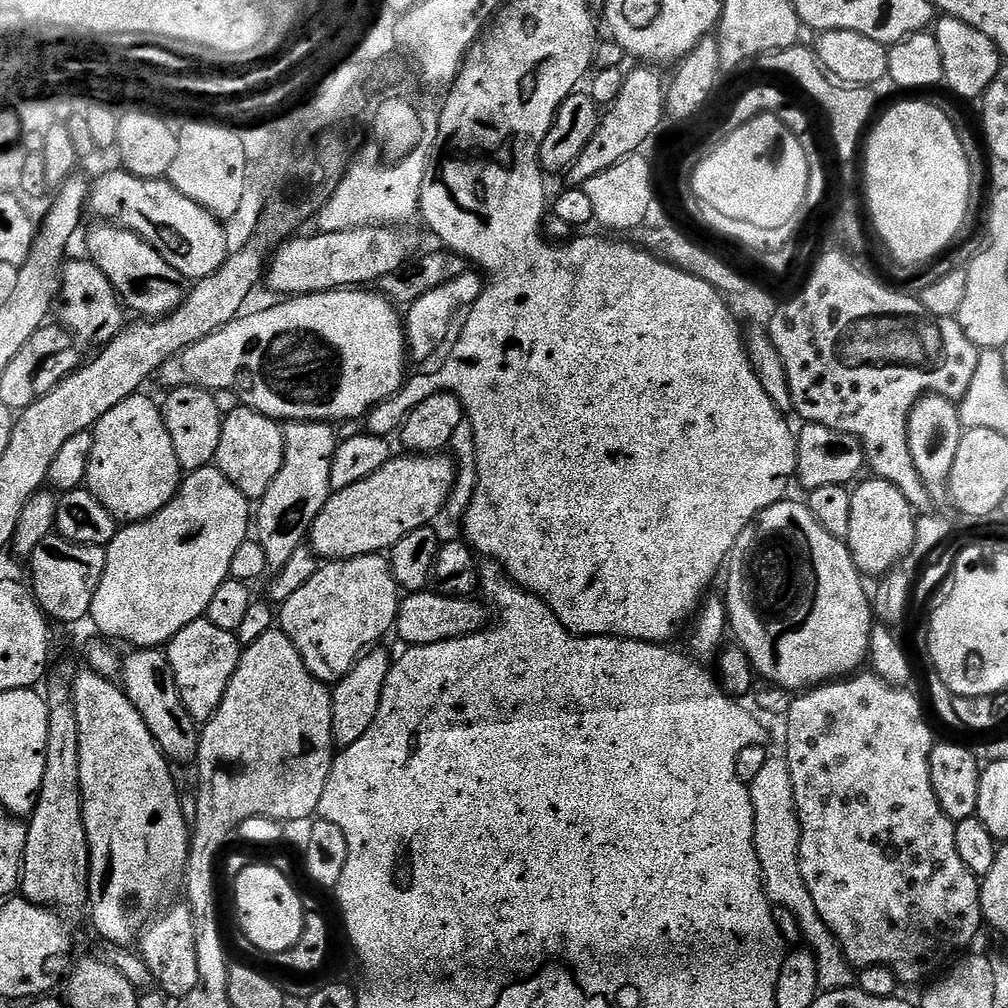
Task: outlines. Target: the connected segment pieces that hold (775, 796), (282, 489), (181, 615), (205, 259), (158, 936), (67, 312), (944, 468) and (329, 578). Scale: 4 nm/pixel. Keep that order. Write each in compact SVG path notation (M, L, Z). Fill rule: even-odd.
M769 755L766 766L758 773L758 778L750 785L752 801L754 802L754 842L760 870L764 873L764 892L768 899L778 908L788 908L794 918L798 918L798 926L802 926L804 944L810 949L816 958L818 968L818 982L821 989L826 992L833 992L839 988L850 988L854 984L854 972L847 960L844 959L844 951L836 942L836 936L822 922L822 914L818 914L818 906L814 906L814 898L810 898L810 890L806 890L806 882L802 878L800 869L800 819L796 813L794 802L794 782L790 782L790 766L783 755Z
M305 420L303 422L288 422L283 425L284 433L284 461L281 469L270 482L270 488L258 502L257 510L254 512L254 528L258 533L258 539L263 544L268 555L269 569L279 569L281 564L290 562L290 554L298 550L309 539L312 523L318 514L322 514L322 506L326 506L328 497L332 495L334 489L330 482L330 466L338 447L337 429L331 424L321 424L315 420Z
M209 466L200 468L196 472L189 472L181 479L180 488L176 492L175 498L151 520L141 520L139 522L128 522L117 531L116 536L109 542L106 549L106 570L102 570L102 582L98 582L98 590L92 599L92 611L90 620L96 623L96 628L109 641L125 640L126 643L132 644L133 649L137 648L155 648L163 649L170 643L176 635L179 634L190 622L201 619L207 613L210 606L210 598L218 594L218 586L222 586L225 580L230 576L230 562L234 562L234 553L238 551L238 546L242 546L244 540L250 536L250 501L247 496L242 495L239 490L222 475L219 468Z
M123 170L108 172L96 181L91 181L87 207L90 210L92 208L93 214L100 216L96 218L101 221L115 222L119 227L127 228L129 232L147 240L150 246L154 246L154 250L158 250L158 254L162 254L162 258L166 258L166 262L170 262L170 266L174 266L174 270L178 270L178 274L185 281L195 282L214 274L230 255L228 240L224 237L225 225L215 216L211 216L205 208L186 198L186 194L178 191L167 179L143 180Z
M180 902L177 908L171 908L169 907L159 918L153 919L152 923L140 933L138 956L148 967L148 976L160 983L161 990L159 989L159 991L165 997L182 998L200 986L194 918L192 909L188 907L187 903Z
M87 258L70 260L63 265L60 273L58 307L55 309L54 316L57 316L58 319L56 320L81 345L83 345L82 343L96 344L95 346L109 344L126 324L126 319L124 320L126 312L121 305L120 297L113 290L106 274L102 274L102 270L98 270L98 266L91 260ZM59 304L60 309L58 309Z
M923 396L908 415L908 446L914 470L918 470L929 499L936 500L945 493L950 470L954 470L954 454L965 429L960 424L960 410L944 396Z
M384 554L359 556L349 560L324 562L317 567L314 578L302 586L302 590L290 594L285 604L279 605L279 631L285 632L294 642L306 670L314 678L329 686L335 685L348 674L356 661L365 655L387 632L396 626L396 615L400 612L402 589L396 583L389 557Z

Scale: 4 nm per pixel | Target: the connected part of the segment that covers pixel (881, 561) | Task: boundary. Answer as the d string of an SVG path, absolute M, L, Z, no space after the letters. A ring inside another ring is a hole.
M879 478L867 479L861 479L851 489L850 530L846 543L852 551L857 570L865 577L880 578L909 555L915 542L918 516L898 486Z

